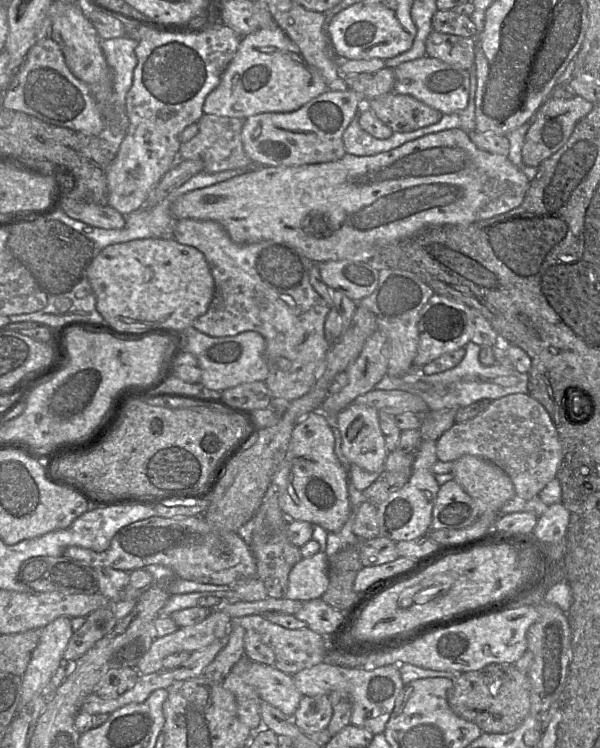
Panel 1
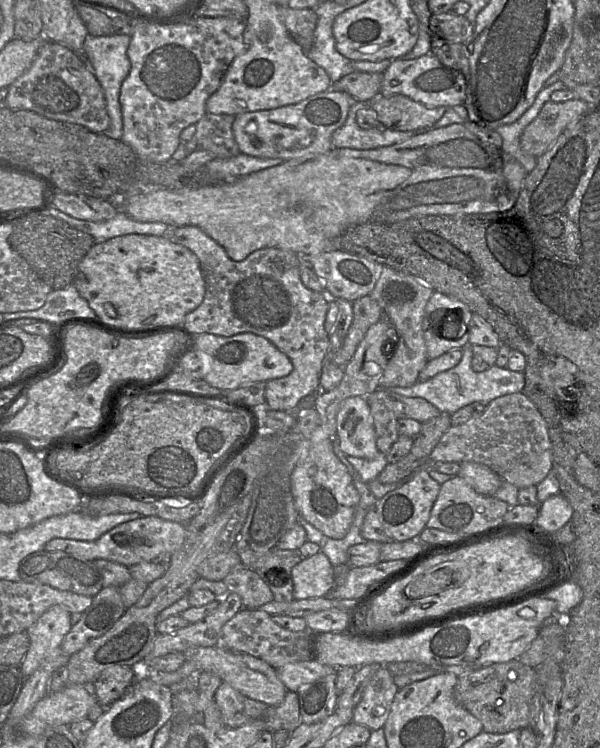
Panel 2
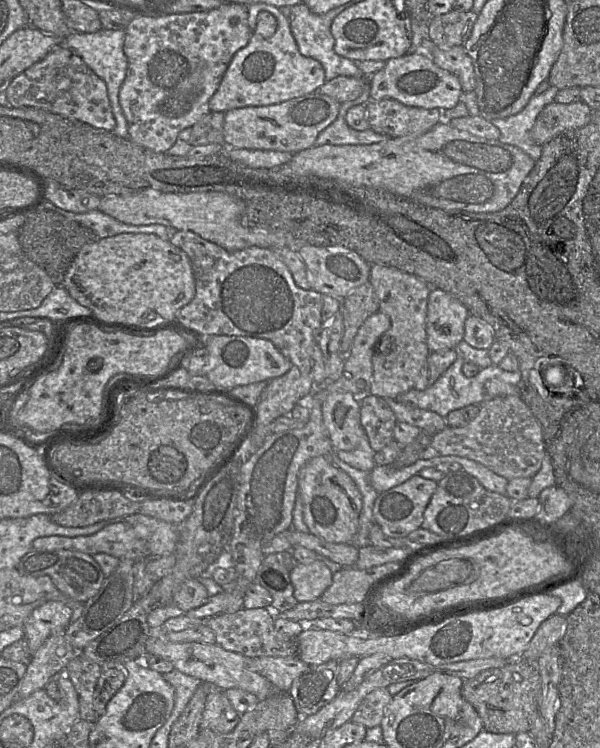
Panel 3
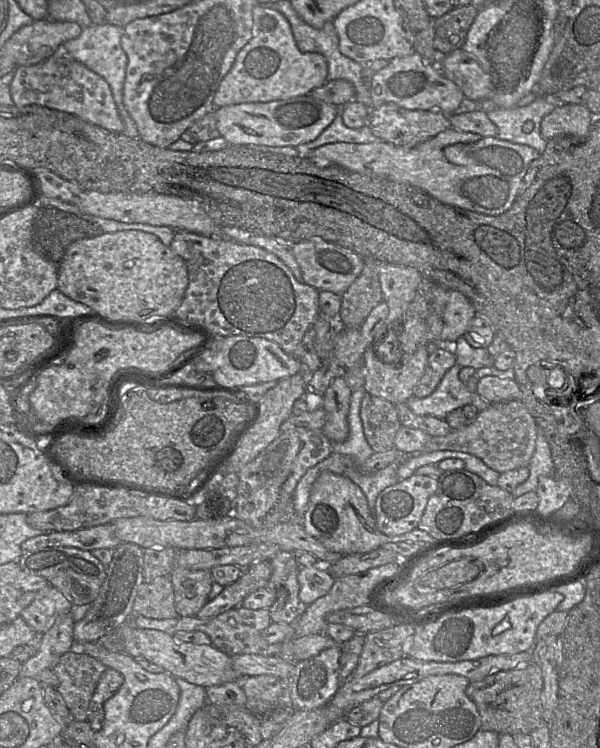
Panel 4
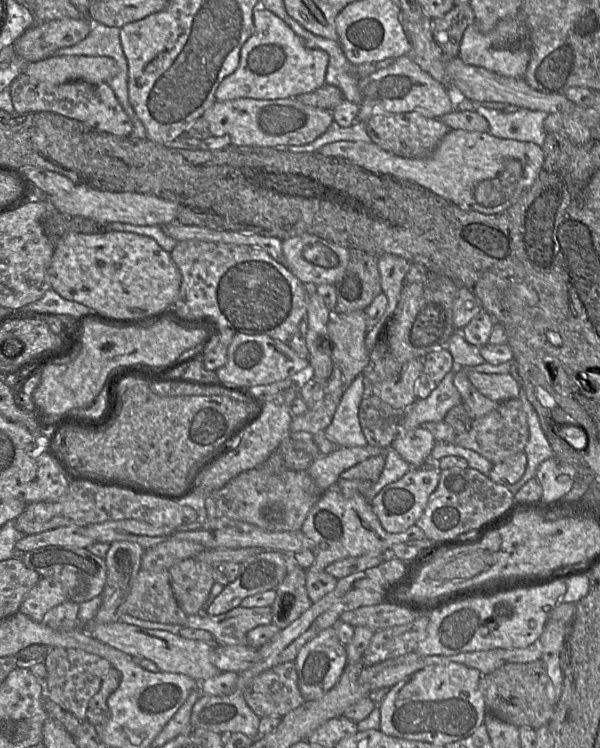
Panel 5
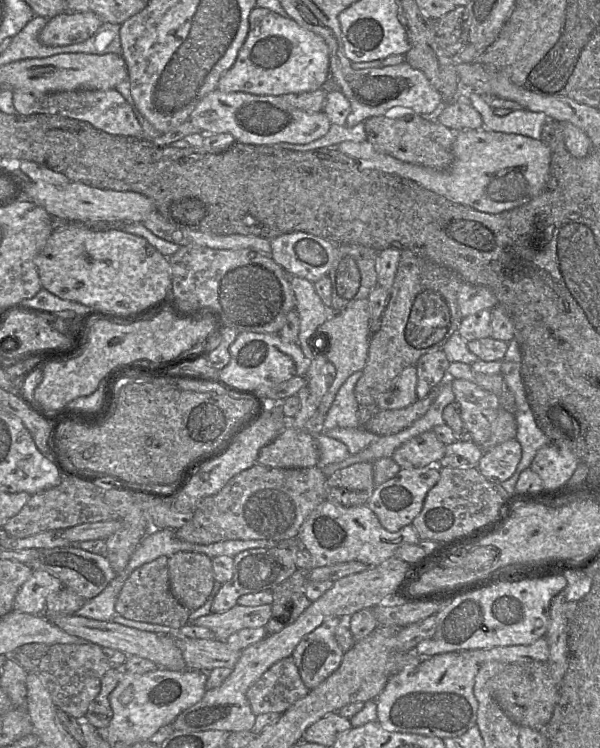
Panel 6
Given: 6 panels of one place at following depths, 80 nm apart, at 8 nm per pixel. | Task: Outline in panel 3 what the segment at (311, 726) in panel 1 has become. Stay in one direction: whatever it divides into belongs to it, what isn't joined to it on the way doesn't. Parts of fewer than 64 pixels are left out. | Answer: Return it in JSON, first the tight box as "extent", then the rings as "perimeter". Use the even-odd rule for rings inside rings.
{"extent":[289,660,341,720],"perimeter":[[[330,660],[319,665],[309,665],[308,669],[293,681],[289,694],[299,713],[299,720],[316,714],[340,692],[341,688],[337,682],[338,663],[339,661]]]}

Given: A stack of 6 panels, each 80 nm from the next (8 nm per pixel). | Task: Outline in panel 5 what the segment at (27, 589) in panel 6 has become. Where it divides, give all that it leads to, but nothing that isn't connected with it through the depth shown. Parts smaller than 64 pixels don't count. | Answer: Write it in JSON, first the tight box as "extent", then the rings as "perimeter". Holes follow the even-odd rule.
{"extent":[19,577,67,622],"perimeter":[[[41,577],[24,597],[19,612],[35,622],[42,622],[51,608],[67,600],[66,588],[59,581]]]}

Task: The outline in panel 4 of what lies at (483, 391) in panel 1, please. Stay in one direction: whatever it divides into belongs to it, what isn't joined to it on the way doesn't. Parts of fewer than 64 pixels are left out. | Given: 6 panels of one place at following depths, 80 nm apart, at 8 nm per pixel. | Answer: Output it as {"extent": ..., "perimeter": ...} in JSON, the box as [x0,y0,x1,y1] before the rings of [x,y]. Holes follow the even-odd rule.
{"extent":[407,364,514,420],"perimeter":[[[454,364],[443,376],[436,389],[427,397],[411,397],[407,407],[416,415],[434,416],[440,420],[451,411],[471,404],[472,393],[477,389],[477,382],[484,376],[497,376],[514,379],[514,370],[498,370],[493,365],[477,369],[475,374],[467,381],[459,379],[461,367]]]}

